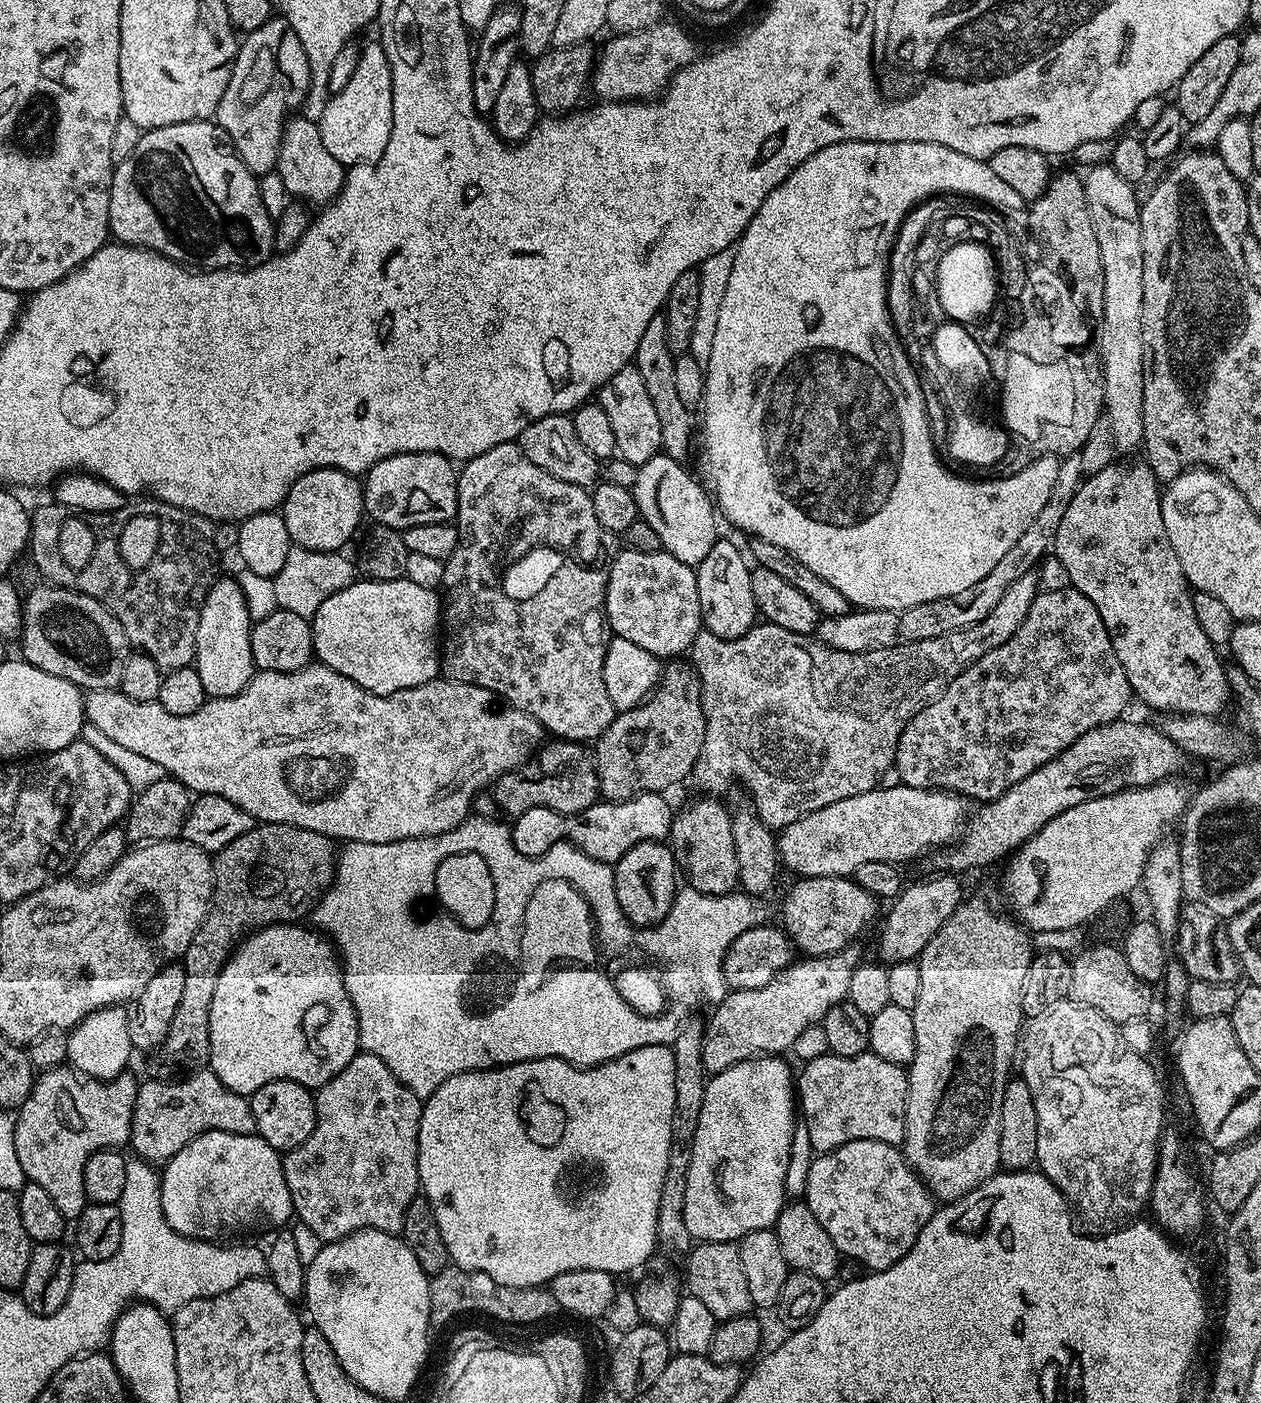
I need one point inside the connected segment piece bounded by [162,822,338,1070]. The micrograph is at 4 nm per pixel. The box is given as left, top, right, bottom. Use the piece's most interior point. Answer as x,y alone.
274,874

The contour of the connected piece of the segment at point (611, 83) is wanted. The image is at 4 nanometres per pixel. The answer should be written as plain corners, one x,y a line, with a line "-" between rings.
661,22
656,24
652,28
647,28
641,32
625,32
623,34
616,34
611,37
613,40
605,46
604,49
599,49
598,59
594,64
594,71
590,81
591,91
596,91
600,95
599,99
604,102
615,102
617,100
635,100
637,102
647,102
653,98
659,97
663,93
664,89
668,87
668,84
672,81
673,76
680,71
681,68
685,68
687,64
693,63
697,59
698,51
696,52
696,44
679,28
676,24
667,24
667,22

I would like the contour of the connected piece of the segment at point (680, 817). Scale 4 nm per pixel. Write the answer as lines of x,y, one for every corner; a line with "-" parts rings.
704,798
688,804
672,818
670,847
676,867
686,879
687,887
711,896
726,896
737,891
740,875
738,858
734,855
732,814
719,804
719,799

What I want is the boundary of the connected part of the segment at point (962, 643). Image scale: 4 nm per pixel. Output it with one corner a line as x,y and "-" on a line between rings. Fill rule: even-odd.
1032,574
1023,576
1018,578
1018,582
1014,582
1014,586
1010,586
1010,590
1006,590
1006,594
1002,594
1002,602
998,602
998,606
994,606
994,610
990,610
990,614
986,614
986,618
982,618
982,622
974,626
950,634
942,634
926,642
910,642
906,646
894,646
886,650
870,650
869,652
834,650
830,646
821,644
819,639
799,636
790,630
782,630
782,626
767,622
757,623
749,632
733,640
723,640
718,638
718,634
707,630
700,631
694,638
690,649
690,663
700,675
702,710
706,718
706,738
702,742
702,754
698,754
694,780
697,780
708,791
705,792
708,794
720,794
716,792
726,791
731,786
732,780
744,784
745,790
752,795
750,803
760,815
760,821
773,830
786,827
790,822
802,818
808,812
830,806
830,802
842,802
842,798
854,798
854,794
866,794
866,790
877,787
883,775
894,768
896,747
902,738
902,730
906,730
908,723
924,707
934,703
946,690
946,686
950,686
950,682
958,678
958,674
965,672
978,658
982,658
992,648
1002,646
1002,642
1012,637
1014,630
1018,630
1018,626
1026,622
1026,614
1037,594
1037,577

